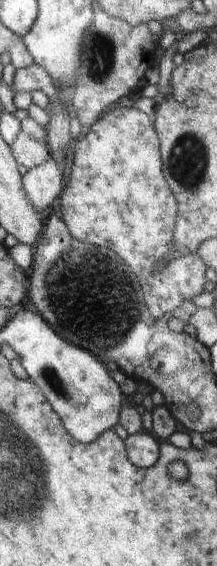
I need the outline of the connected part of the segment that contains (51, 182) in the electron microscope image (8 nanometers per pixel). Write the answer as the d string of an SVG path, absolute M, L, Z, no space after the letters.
M50 155L44 164L27 170L23 184L30 204L42 212L51 212L63 191L62 171Z

